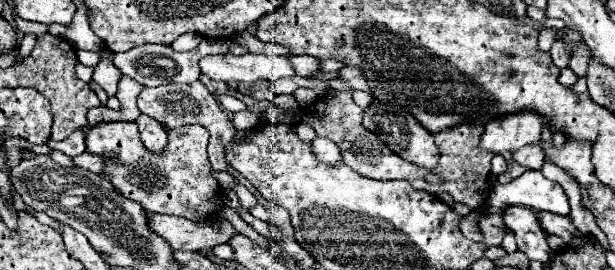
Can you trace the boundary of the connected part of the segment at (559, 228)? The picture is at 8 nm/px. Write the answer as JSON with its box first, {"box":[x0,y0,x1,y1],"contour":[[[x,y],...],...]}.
{"box":[539,212,581,242],"contour":[[[539,212],[539,224],[545,232],[549,234],[557,234],[561,238],[565,238],[567,242],[575,236],[581,236],[579,230],[573,226],[569,216],[557,216],[557,214],[549,214],[549,212]]]}

